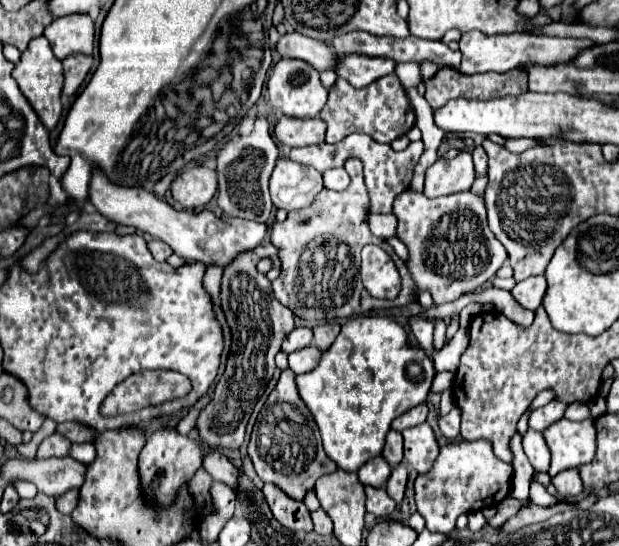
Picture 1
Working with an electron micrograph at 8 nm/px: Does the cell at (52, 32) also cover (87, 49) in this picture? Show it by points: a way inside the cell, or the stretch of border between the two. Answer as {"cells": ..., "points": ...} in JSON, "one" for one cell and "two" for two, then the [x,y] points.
{"cells":"one","points":[[71,38]]}

